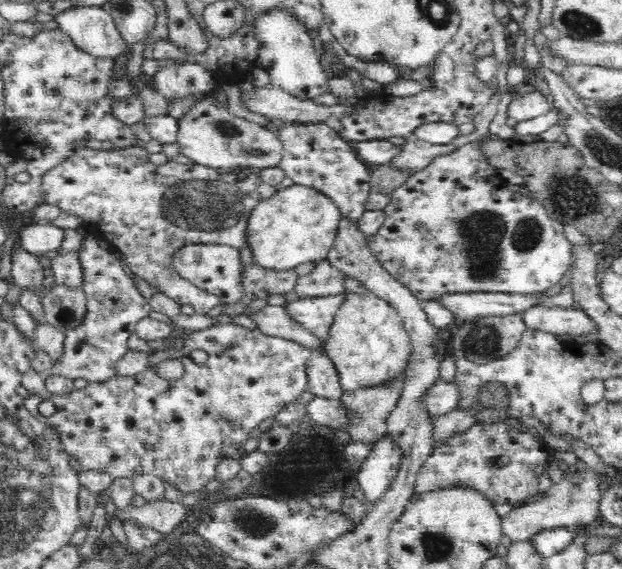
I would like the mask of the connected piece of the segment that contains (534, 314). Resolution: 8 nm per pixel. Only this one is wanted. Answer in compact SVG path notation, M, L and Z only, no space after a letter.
M534 305L524 312L525 324L551 332L553 335L579 336L598 332L598 324L584 311L571 307L539 307Z

